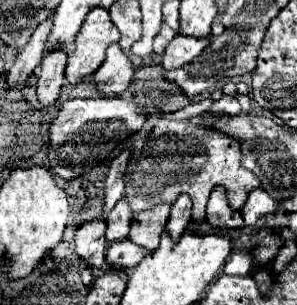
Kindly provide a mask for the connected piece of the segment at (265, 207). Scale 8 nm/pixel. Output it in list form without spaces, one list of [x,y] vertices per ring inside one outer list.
[[[256,188],[248,194],[248,200],[240,212],[244,216],[246,226],[256,226],[262,216],[274,214],[274,212],[278,212],[278,208],[280,208],[280,204],[272,196],[268,196],[262,188]]]

